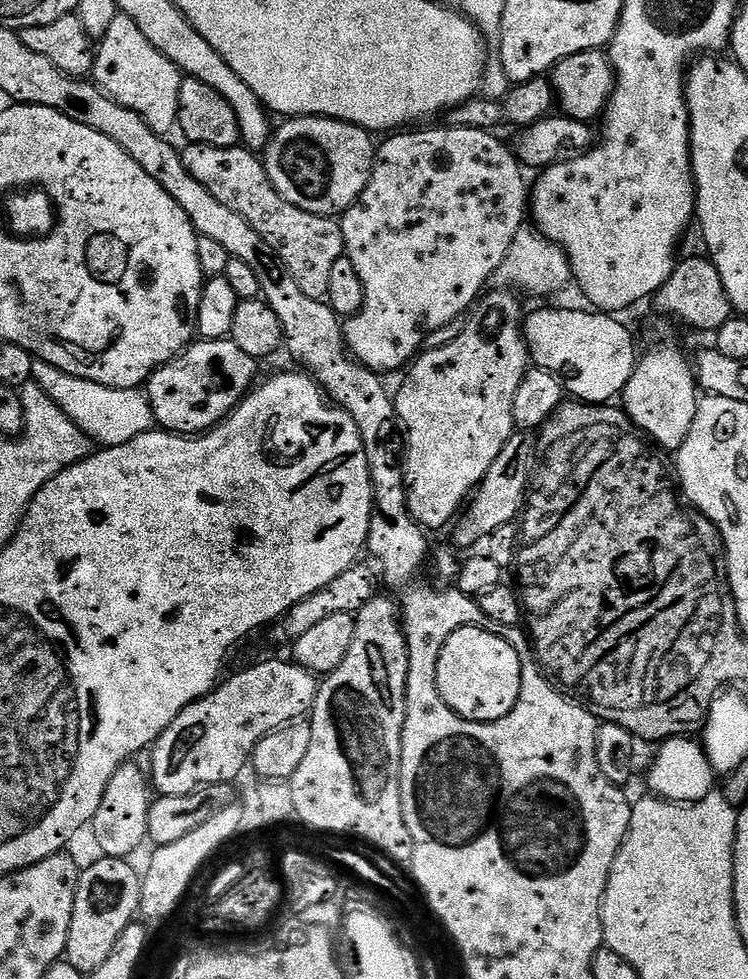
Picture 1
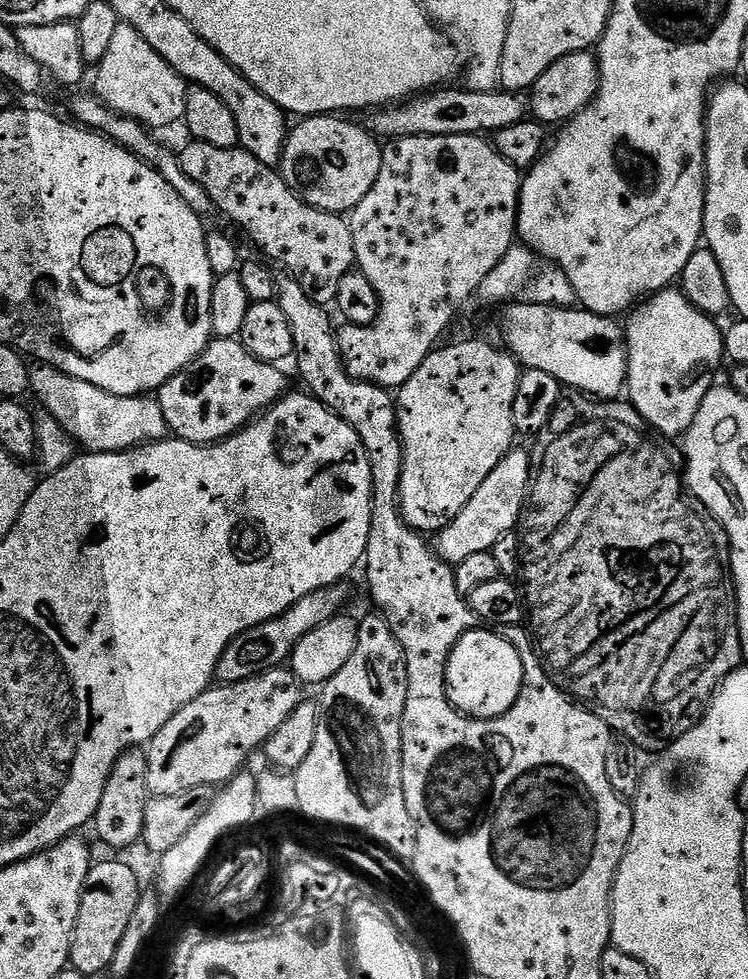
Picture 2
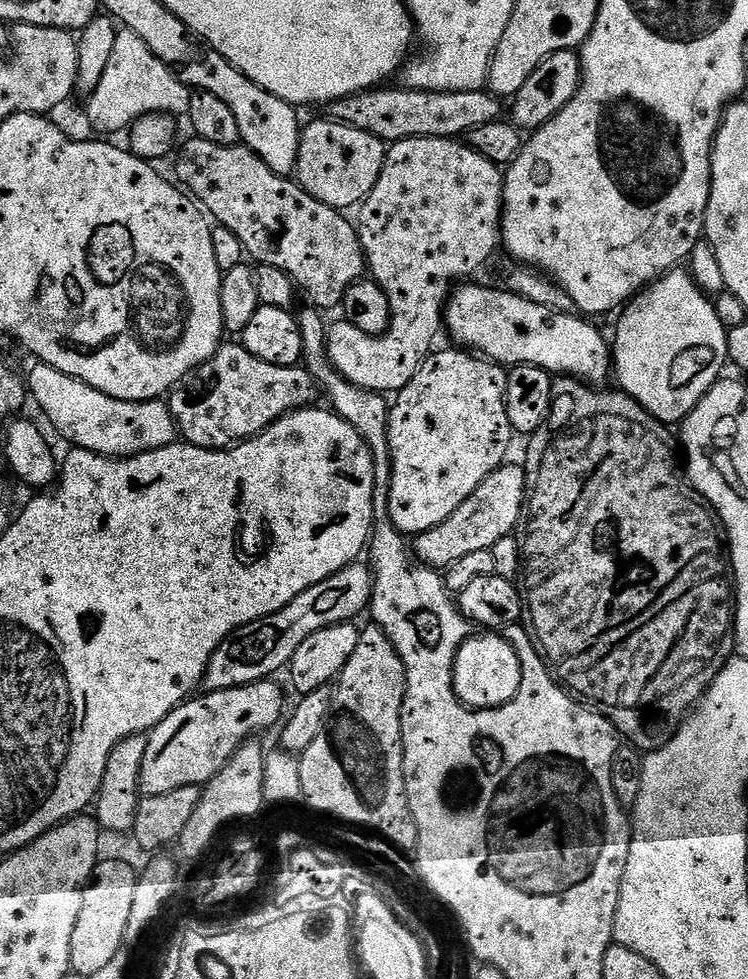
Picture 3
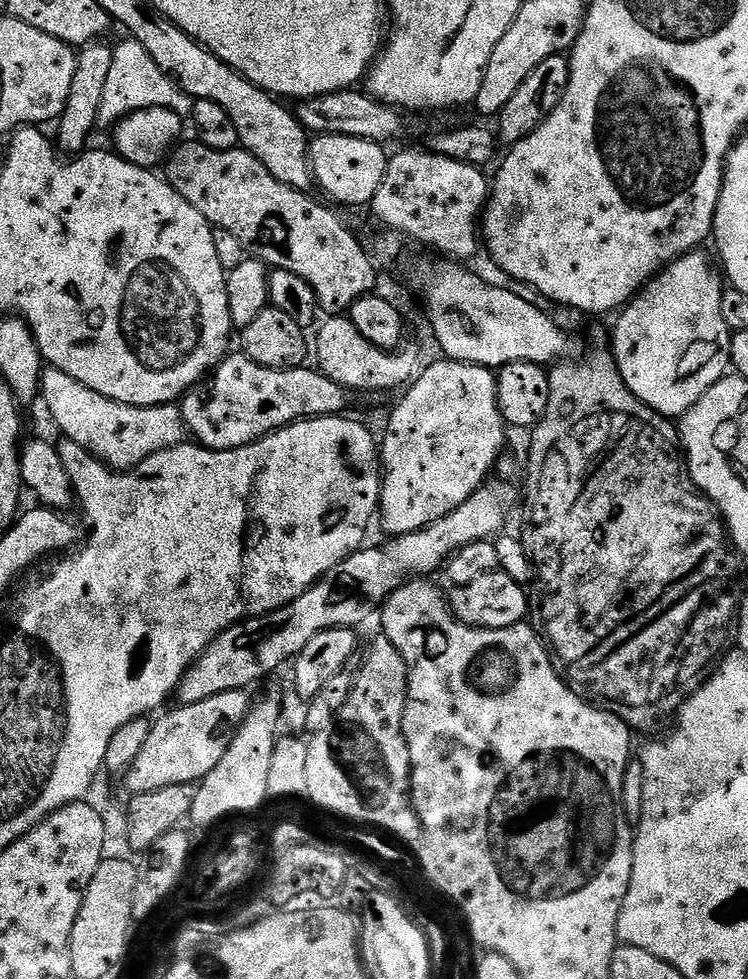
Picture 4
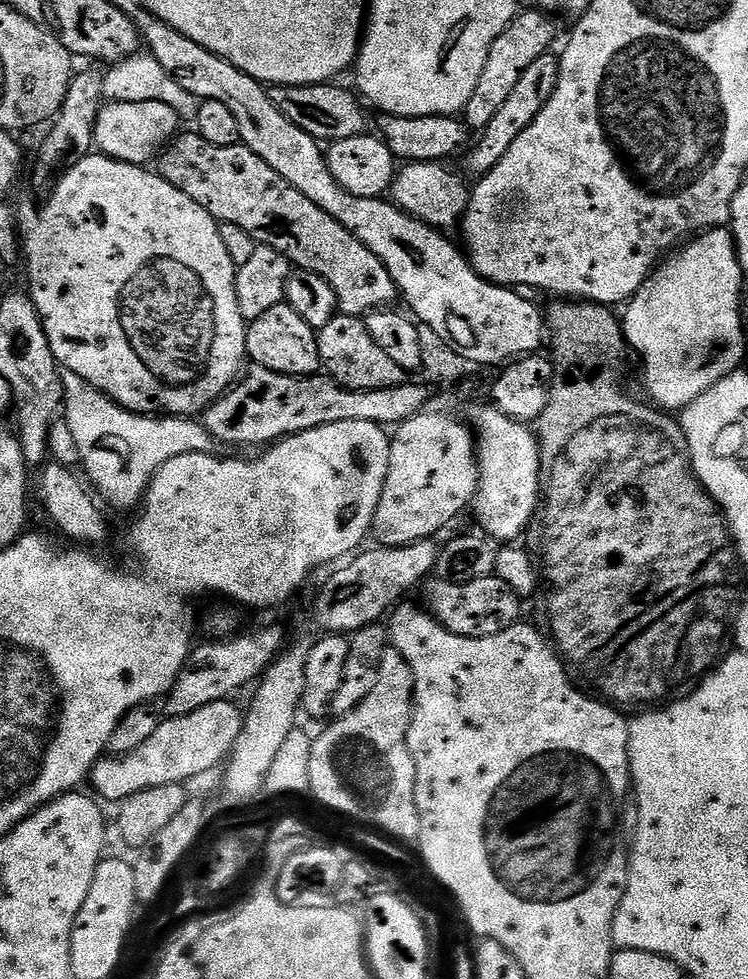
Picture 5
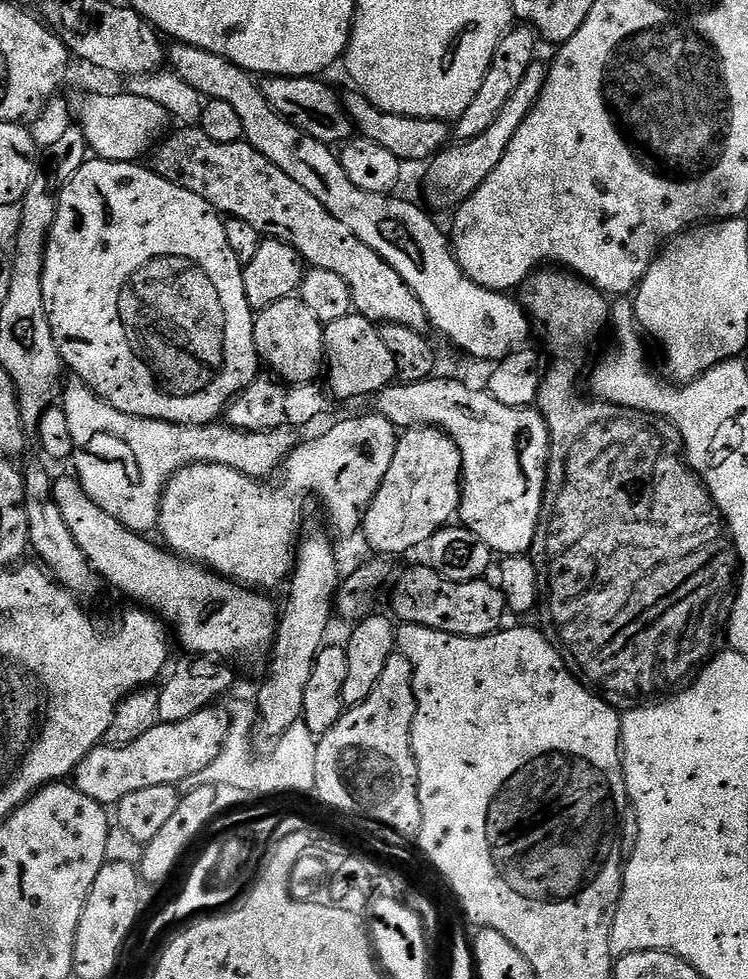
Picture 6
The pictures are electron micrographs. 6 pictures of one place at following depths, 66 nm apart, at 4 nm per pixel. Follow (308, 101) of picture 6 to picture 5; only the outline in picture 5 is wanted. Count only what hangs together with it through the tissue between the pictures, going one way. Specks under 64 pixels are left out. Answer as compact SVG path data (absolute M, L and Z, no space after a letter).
M336 82L306 86L278 84L271 89L270 95L274 106L278 106L278 110L282 110L282 114L286 114L286 118L290 118L298 130L306 130L306 134L313 136L317 142L365 135L369 131L368 116L364 113L365 105L361 97L355 91L347 92L338 85Z

